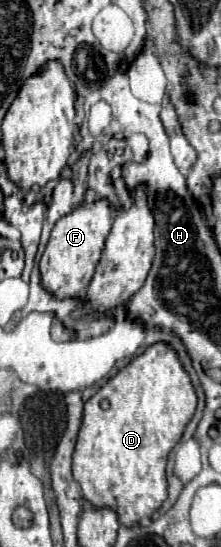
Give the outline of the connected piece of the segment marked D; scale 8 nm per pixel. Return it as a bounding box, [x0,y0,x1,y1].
[73,343,195,527]

